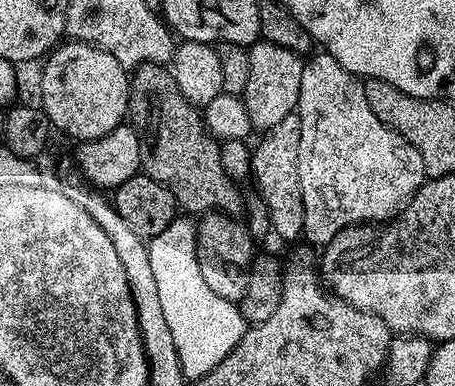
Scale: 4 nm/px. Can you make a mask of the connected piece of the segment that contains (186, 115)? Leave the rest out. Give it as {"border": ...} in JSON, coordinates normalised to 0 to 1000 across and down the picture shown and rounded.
{"border":[[[316,161],[299,174],[286,202],[281,282],[288,324],[308,355],[308,427],[314,448],[347,466],[347,477],[356,477],[378,500],[398,547],[422,560],[446,560],[468,549],[512,560],[538,552],[541,513],[538,505],[527,505],[530,484],[503,456],[497,435],[488,435],[486,370],[459,347],[442,288],[422,275],[418,259],[409,259],[409,249],[400,249],[376,179],[363,176],[349,161]]]}

